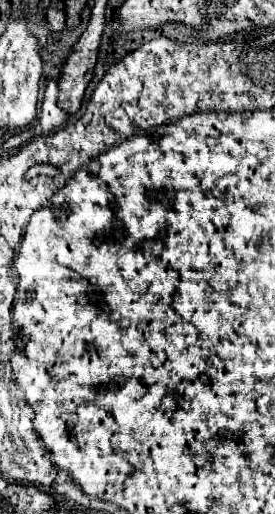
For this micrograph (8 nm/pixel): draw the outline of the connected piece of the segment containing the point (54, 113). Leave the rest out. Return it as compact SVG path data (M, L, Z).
M52 78L46 86L46 94L44 94L44 102L38 118L38 126L46 132L52 132L52 128L62 126L70 118L70 114L58 106L58 94L60 94L58 78Z

